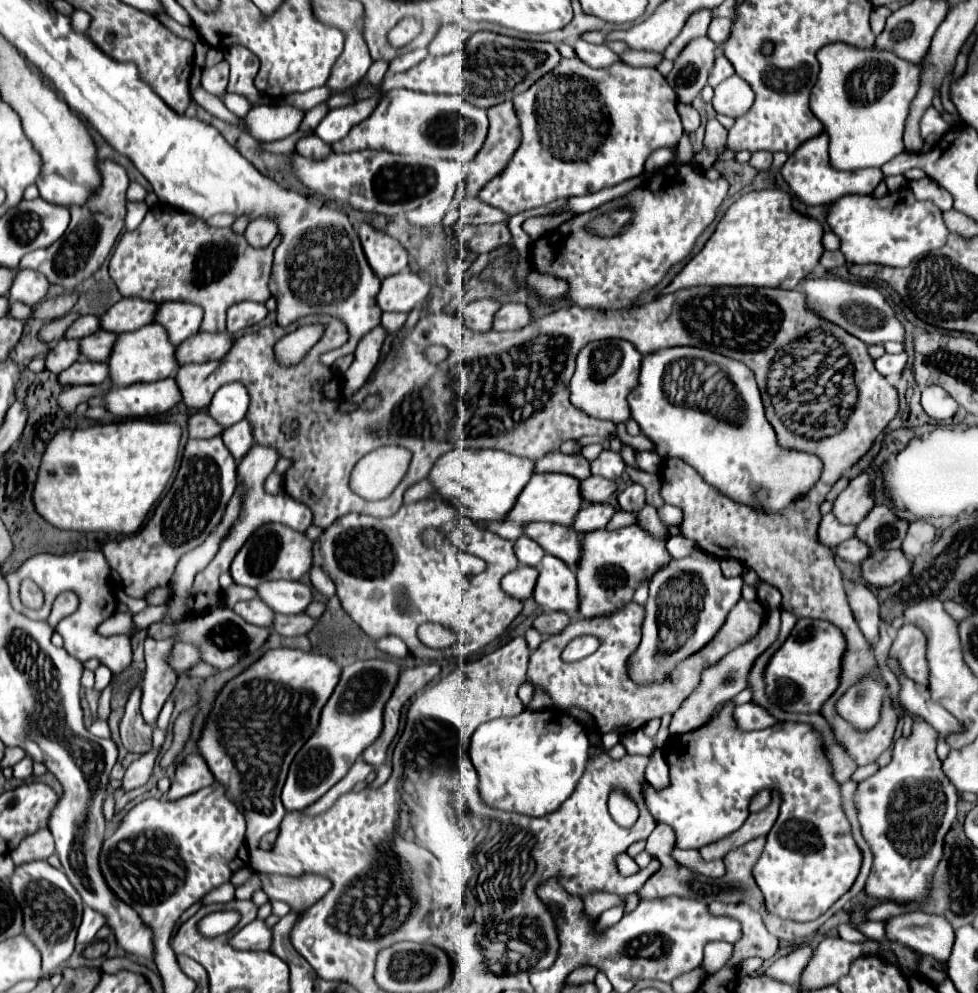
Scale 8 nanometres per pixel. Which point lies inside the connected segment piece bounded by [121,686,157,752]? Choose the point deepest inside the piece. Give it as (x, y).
(136, 734)

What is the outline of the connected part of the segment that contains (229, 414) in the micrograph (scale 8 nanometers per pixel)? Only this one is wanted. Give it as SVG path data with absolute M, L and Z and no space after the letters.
M231 382L219 388L209 404L209 414L223 426L229 428L245 418L249 410L249 392L241 382Z

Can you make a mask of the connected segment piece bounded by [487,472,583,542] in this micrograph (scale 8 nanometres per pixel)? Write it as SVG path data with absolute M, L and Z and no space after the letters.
M545 472L545 474L533 474L521 496L517 498L517 504L501 524L489 524L487 530L499 534L501 538L507 538L515 542L523 530L521 524L525 522L551 522L551 524L563 524L563 526L573 526L573 520L577 512L583 506L583 496L581 496L581 482L569 474L555 474L555 472Z

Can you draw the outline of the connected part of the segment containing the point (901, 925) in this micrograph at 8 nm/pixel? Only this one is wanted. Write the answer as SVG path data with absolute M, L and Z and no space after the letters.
M921 910L887 920L887 938L925 956L933 956L943 964L949 962L955 942L949 920L945 920L943 916L925 914Z

